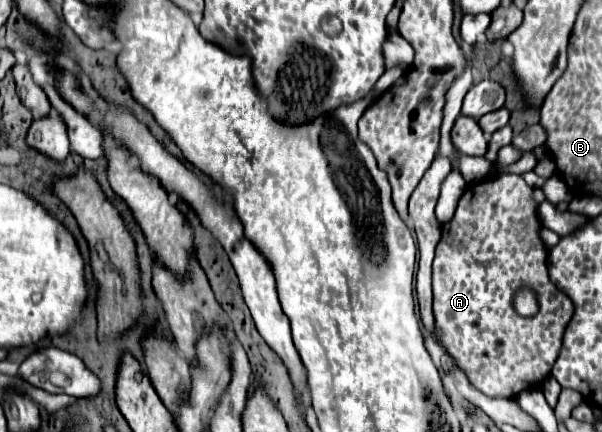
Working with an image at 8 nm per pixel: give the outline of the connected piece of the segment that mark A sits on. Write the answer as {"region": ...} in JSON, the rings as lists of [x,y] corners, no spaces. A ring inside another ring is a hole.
{"region":[[[502,175],[468,185],[454,217],[442,225],[442,239],[432,265],[434,341],[440,341],[438,345],[466,373],[470,385],[488,397],[516,397],[520,391],[530,389],[530,385],[540,387],[558,359],[564,329],[574,313],[572,301],[548,277],[548,249],[540,239],[540,229],[532,187],[520,175]],[[520,287],[530,287],[536,293],[540,309],[532,317],[522,317],[514,309],[512,301]]]}

